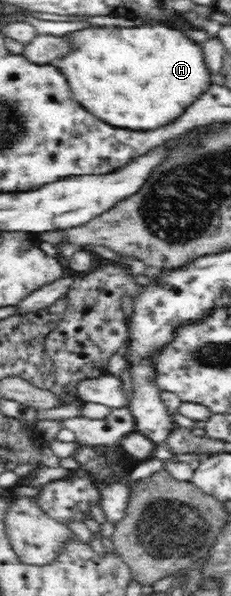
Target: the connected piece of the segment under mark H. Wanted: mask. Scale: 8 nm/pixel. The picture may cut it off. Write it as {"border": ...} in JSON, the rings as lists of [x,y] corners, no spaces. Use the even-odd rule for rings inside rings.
{"border":[[[152,23],[152,26],[138,26],[138,28],[120,28],[120,26],[102,26],[102,28],[98,26],[96,28],[96,26],[88,26],[88,28],[82,28],[82,30],[66,34],[66,42],[70,44],[70,52],[52,62],[53,66],[66,76],[66,81],[70,90],[72,90],[72,96],[74,100],[78,100],[78,104],[82,104],[90,114],[94,114],[100,120],[118,128],[152,130],[164,126],[168,122],[173,121],[176,116],[180,116],[186,106],[190,106],[208,88],[208,85],[215,81],[215,78],[212,78],[210,72],[206,69],[201,48],[198,45],[194,45],[194,42],[191,42],[182,33],[167,24]]]}

